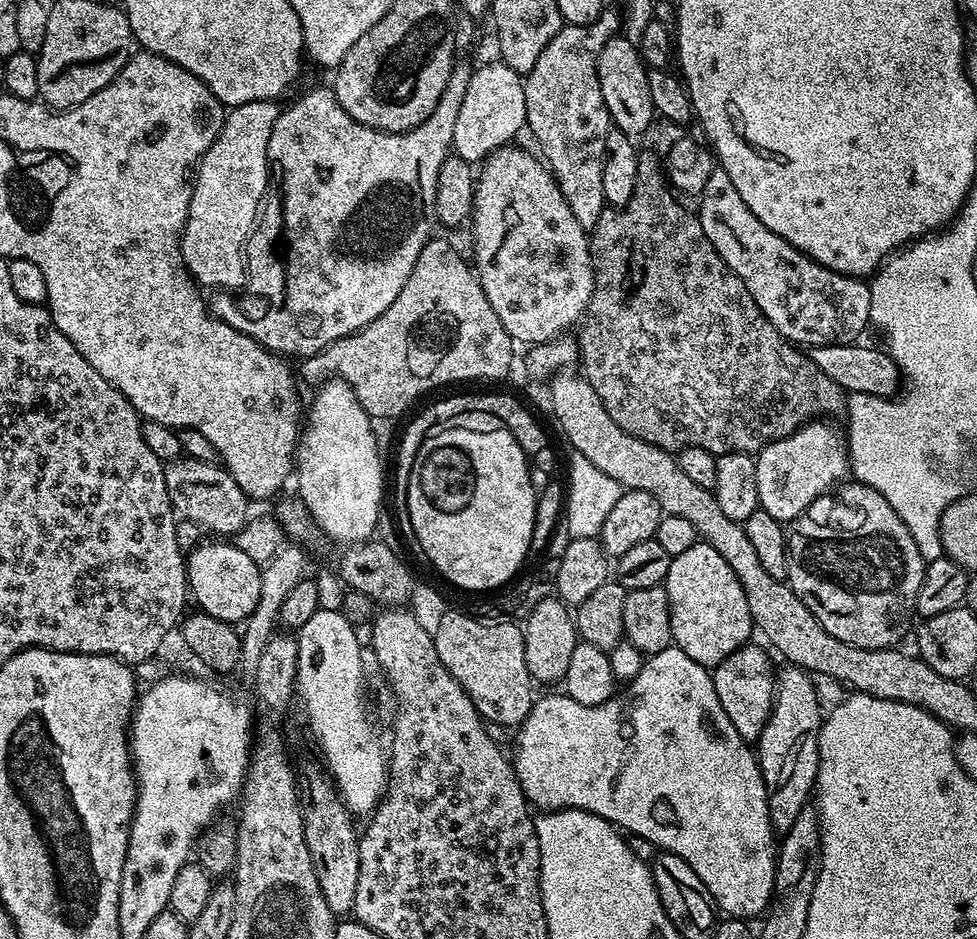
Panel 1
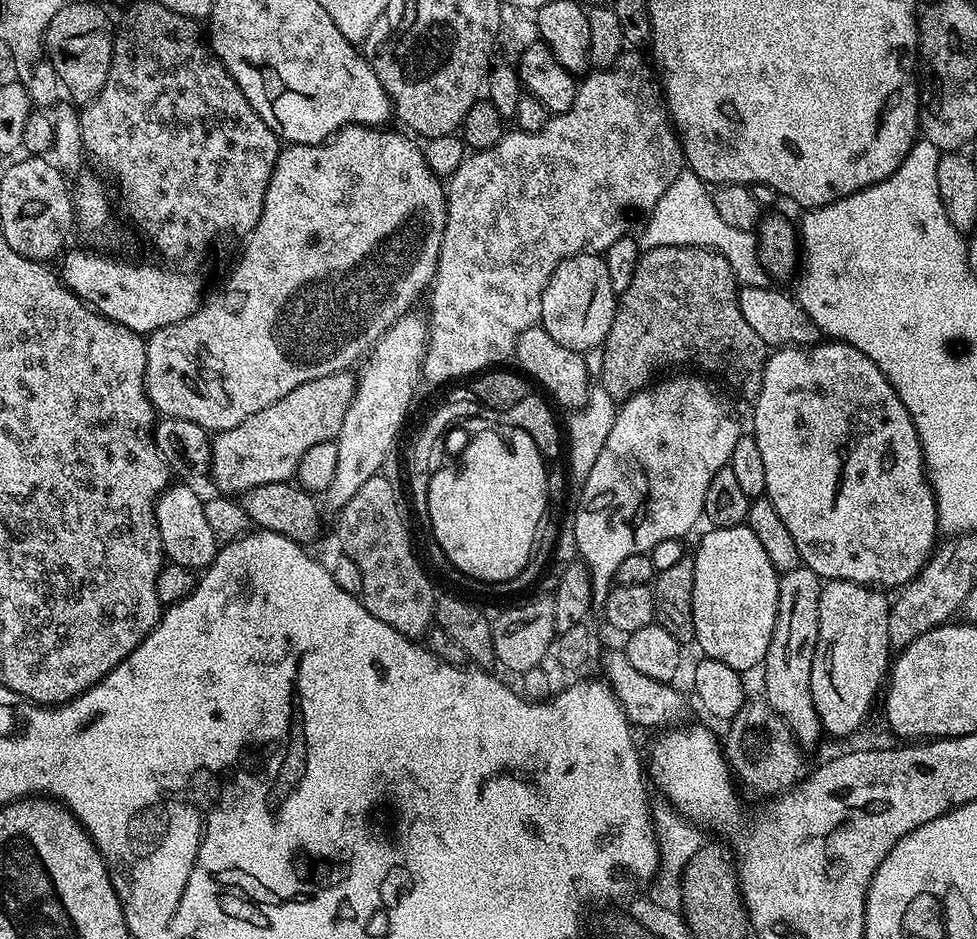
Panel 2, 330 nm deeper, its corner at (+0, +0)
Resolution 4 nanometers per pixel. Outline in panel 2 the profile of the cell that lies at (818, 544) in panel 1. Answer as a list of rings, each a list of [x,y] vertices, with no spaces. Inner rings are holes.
[[[829,580],[821,587],[818,598],[818,626],[820,636],[816,640],[816,653],[810,670],[810,694],[818,710],[820,727],[832,736],[848,736],[860,728],[868,703],[886,676],[890,664],[888,646],[888,609],[889,597],[883,591],[867,584],[855,584],[845,580]]]

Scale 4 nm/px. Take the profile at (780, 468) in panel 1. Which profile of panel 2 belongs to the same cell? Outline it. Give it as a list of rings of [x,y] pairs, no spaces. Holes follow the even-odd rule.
[[[817,342],[807,346],[777,348],[764,362],[764,373],[760,382],[760,393],[754,397],[752,408],[752,428],[750,434],[758,442],[762,453],[762,466],[766,470],[766,499],[778,510],[786,530],[790,530],[794,543],[798,546],[803,567],[814,570],[821,581],[845,580],[855,584],[879,586],[881,589],[899,589],[910,583],[923,569],[925,562],[937,547],[938,529],[936,527],[936,499],[932,487],[928,485],[928,473],[924,471],[924,451],[914,430],[914,422],[890,382],[870,362],[862,350],[843,342]]]

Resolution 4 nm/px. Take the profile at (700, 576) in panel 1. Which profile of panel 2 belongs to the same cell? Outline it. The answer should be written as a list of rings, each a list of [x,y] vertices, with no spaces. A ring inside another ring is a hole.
[[[735,524],[733,528],[712,528],[700,540],[696,556],[691,557],[694,566],[694,610],[695,643],[700,644],[703,655],[710,660],[726,662],[734,671],[748,674],[751,668],[759,669],[764,663],[764,655],[770,646],[774,634],[776,615],[778,614],[778,590],[780,576],[776,568],[766,558],[766,550],[758,543],[758,538],[744,524]]]

